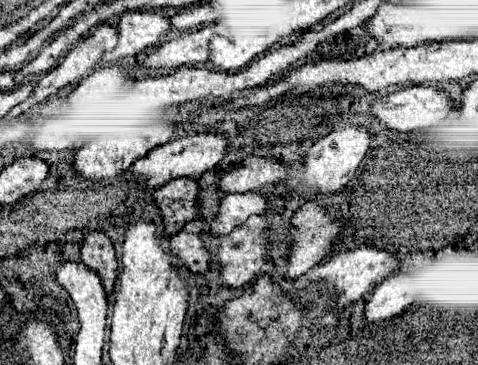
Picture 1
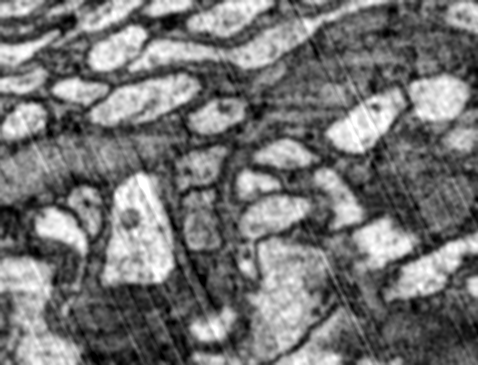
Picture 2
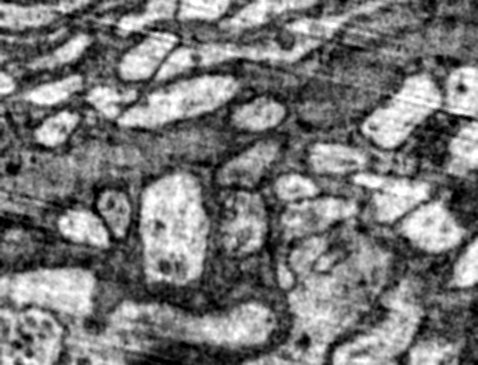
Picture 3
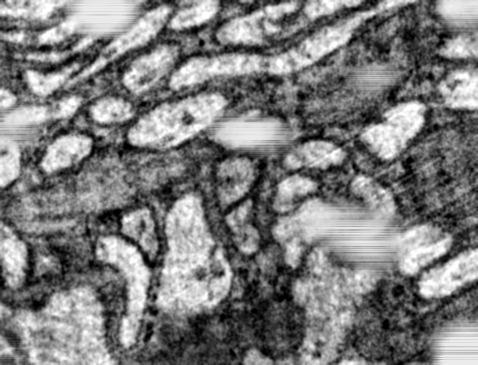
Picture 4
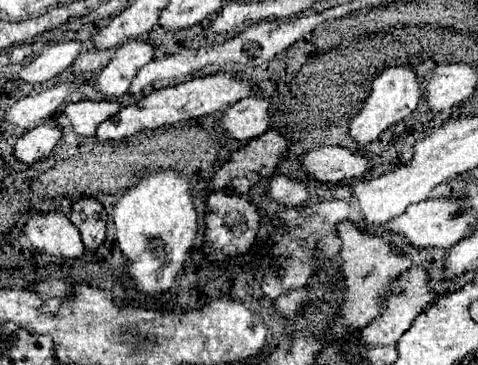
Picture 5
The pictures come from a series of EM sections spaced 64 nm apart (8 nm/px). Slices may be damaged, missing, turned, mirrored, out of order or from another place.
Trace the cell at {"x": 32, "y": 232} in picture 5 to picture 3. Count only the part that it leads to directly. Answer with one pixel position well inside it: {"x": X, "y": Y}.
{"x": 80, "y": 226}

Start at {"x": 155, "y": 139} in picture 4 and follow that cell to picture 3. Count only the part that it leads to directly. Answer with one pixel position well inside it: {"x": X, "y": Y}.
{"x": 196, "y": 97}

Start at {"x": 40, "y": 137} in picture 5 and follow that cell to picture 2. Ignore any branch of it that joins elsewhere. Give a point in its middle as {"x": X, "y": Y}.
{"x": 28, "y": 118}

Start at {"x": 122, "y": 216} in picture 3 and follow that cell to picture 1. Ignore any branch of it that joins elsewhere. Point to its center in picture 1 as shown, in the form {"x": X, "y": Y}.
{"x": 99, "y": 254}

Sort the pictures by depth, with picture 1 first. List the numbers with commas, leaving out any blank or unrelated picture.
1, 4, 2, 3, 5

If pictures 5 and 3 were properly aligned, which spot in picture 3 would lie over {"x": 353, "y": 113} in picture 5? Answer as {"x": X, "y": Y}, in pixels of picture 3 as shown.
{"x": 382, "y": 107}

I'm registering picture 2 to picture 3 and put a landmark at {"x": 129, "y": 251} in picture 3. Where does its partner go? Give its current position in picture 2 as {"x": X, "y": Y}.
{"x": 99, "y": 240}

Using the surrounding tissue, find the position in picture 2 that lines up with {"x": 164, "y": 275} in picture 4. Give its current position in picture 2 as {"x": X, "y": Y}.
{"x": 105, "y": 262}

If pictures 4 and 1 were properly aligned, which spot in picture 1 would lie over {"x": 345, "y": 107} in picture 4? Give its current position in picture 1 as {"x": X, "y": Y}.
{"x": 302, "y": 123}

